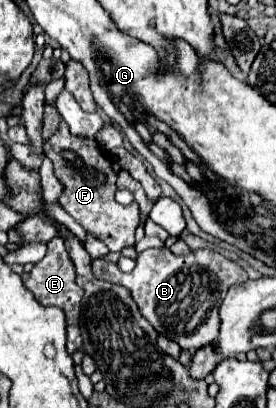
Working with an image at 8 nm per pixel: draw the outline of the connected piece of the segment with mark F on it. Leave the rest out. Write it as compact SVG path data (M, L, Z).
M65 120L59 122L59 130L45 142L43 150L45 156L53 162L55 176L63 184L59 204L65 208L65 212L73 216L87 232L103 240L111 252L119 252L125 246L133 246L135 228L139 224L139 206L137 202L123 206L115 200L117 172L113 170L111 156L95 140L73 136Z

